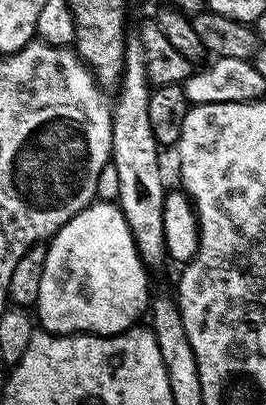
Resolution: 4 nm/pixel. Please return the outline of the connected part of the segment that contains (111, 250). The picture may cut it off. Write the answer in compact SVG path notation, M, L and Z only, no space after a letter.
M95 200L90 205L83 208L79 214L72 216L72 220L65 222L59 228L57 234L49 239L46 246L46 259L44 260L44 276L40 280L40 296L36 303L36 311L38 310L38 318L42 321L41 329L47 334L101 334L109 336L111 334L123 334L126 330L131 329L135 325L134 322L142 313L144 315L148 310L148 303L151 301L150 286L146 283L147 267L142 265L142 257L138 254L138 249L134 243L132 232L128 228L128 224L122 215L122 207L113 201Z

